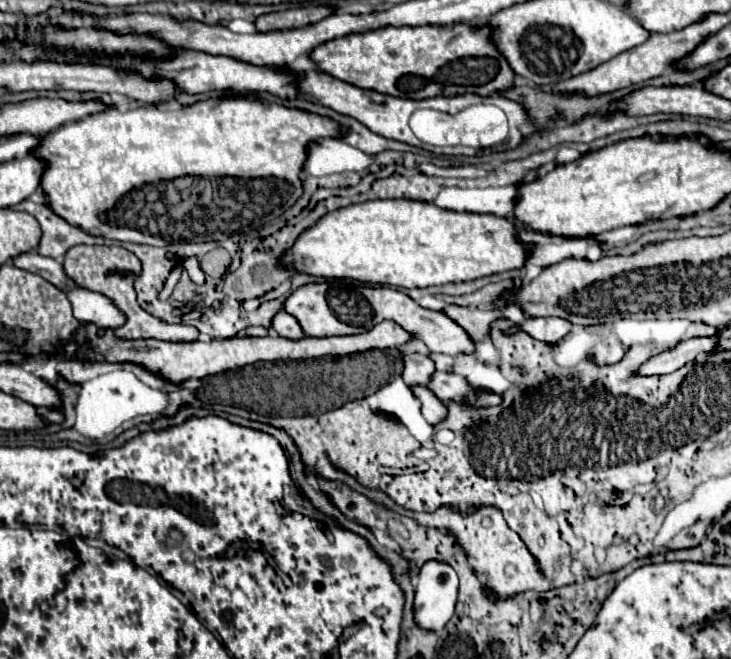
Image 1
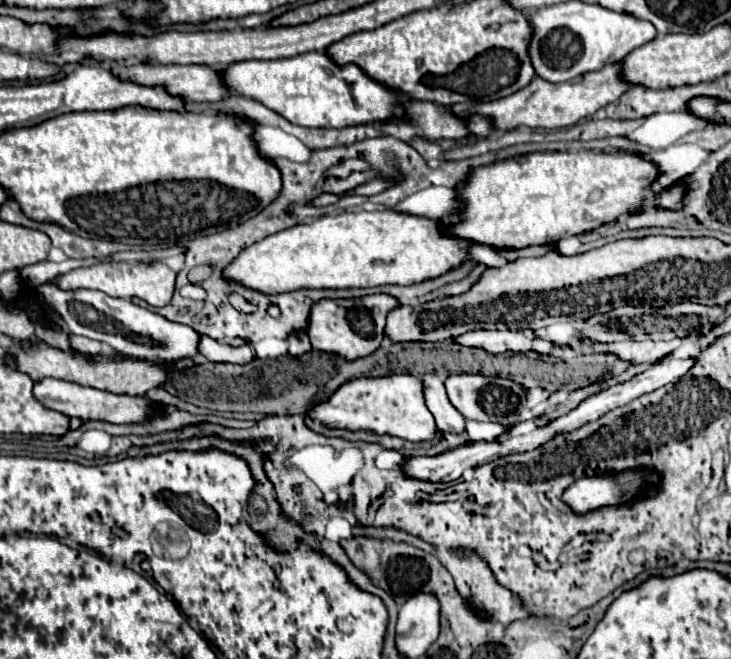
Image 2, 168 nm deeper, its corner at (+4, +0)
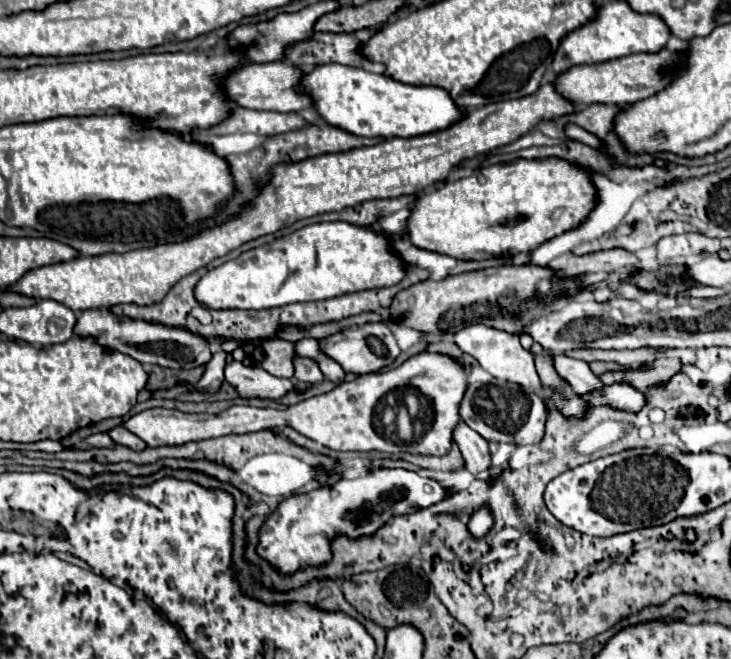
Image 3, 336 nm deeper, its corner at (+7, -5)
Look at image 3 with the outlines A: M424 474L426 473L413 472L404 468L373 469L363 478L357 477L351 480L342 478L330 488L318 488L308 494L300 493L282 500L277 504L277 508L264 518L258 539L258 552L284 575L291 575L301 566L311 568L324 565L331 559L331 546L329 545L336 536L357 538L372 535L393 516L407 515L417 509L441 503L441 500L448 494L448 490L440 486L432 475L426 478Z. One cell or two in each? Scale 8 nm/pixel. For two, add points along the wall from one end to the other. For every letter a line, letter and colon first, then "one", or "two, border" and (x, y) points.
A: one

